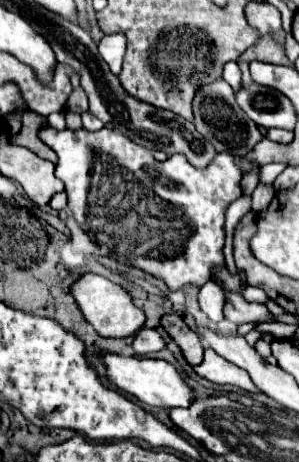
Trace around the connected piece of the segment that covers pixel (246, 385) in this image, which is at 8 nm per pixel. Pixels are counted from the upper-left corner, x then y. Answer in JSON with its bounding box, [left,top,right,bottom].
[194,349,256,393]

